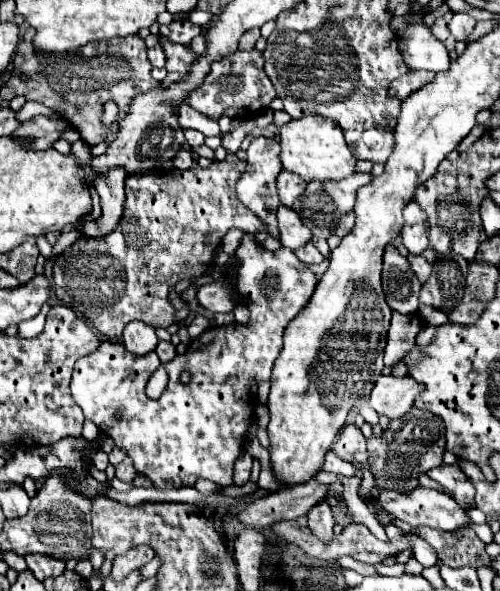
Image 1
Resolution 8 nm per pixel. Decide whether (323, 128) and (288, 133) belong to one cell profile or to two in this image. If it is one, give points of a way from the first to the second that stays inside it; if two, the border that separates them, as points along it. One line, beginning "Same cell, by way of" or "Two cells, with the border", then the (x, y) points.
Same cell, by way of (306, 133)

